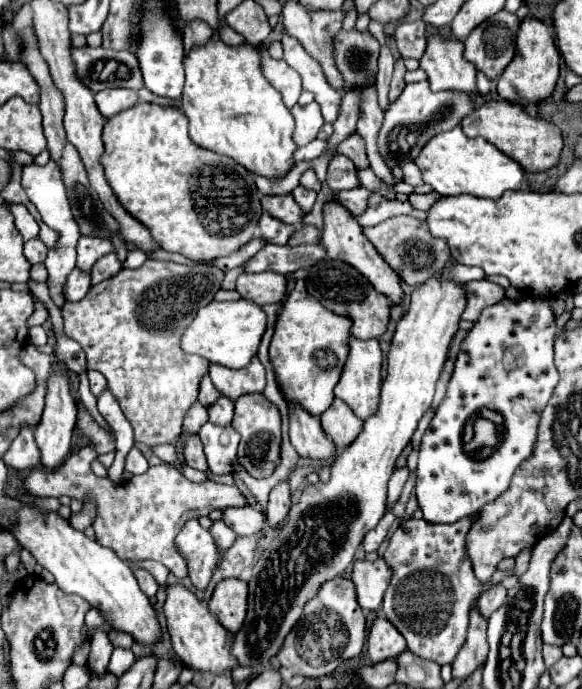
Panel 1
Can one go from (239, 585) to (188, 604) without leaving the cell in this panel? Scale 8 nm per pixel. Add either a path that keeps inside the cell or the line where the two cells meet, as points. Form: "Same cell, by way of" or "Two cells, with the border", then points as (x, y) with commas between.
Two cells, with the border (206, 602), (206, 605), (209, 607), (209, 610), (217, 617), (217, 620), (219, 620), (219, 622), (230, 632), (230, 635), (232, 637)

